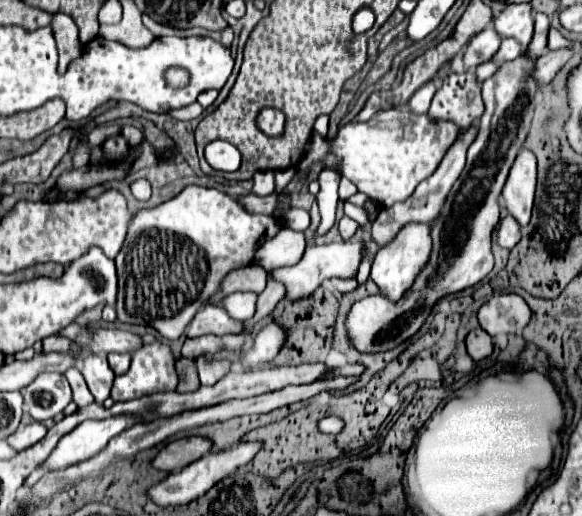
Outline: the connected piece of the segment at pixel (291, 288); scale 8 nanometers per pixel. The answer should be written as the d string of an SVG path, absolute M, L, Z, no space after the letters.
M364 234L364 238L356 244L350 242L340 242L340 244L328 244L328 246L306 246L306 252L302 256L302 260L294 266L286 266L286 268L276 268L272 272L268 272L268 276L276 282L280 282L286 288L284 298L288 300L300 300L300 298L308 298L320 284L324 278L350 278L356 276L358 272L358 264L360 264L360 250L362 246L370 246L370 234Z

